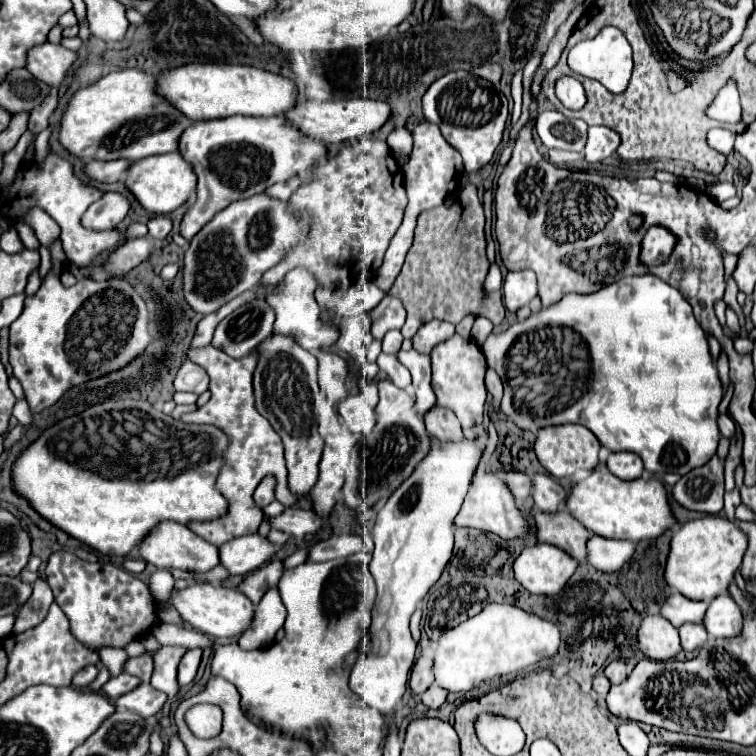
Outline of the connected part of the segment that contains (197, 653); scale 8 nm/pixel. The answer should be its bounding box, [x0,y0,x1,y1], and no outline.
[178,649,202,685]

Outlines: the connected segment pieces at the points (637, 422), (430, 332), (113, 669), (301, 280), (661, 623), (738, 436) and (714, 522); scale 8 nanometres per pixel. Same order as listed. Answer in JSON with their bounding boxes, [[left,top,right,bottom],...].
[[502,275,724,475],[412,319,454,355],[100,647,128,677],[266,267,338,351],[638,615,682,661],[724,423,742,492],[664,515,746,603]]

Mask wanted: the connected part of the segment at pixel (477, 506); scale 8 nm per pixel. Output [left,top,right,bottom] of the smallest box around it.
[454,471,532,539]

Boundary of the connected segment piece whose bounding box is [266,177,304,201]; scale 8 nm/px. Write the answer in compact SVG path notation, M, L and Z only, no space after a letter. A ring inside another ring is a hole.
M294 177L294 179L290 179L288 183L276 183L276 185L268 187L268 189L266 189L266 195L272 195L274 199L286 201L286 199L288 199L288 197L294 193L294 189L298 189L302 183L304 183L302 179Z

